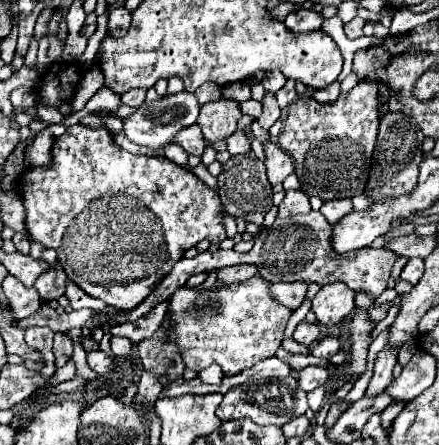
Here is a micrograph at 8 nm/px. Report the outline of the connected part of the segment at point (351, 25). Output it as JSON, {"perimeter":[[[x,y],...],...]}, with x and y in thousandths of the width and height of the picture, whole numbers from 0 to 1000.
{"perimeter":[[[804,40],[800,49],[790,49],[786,54],[786,76],[790,76],[790,85],[818,85],[822,76],[827,76],[827,54],[831,54],[831,45],[827,40]]]}

